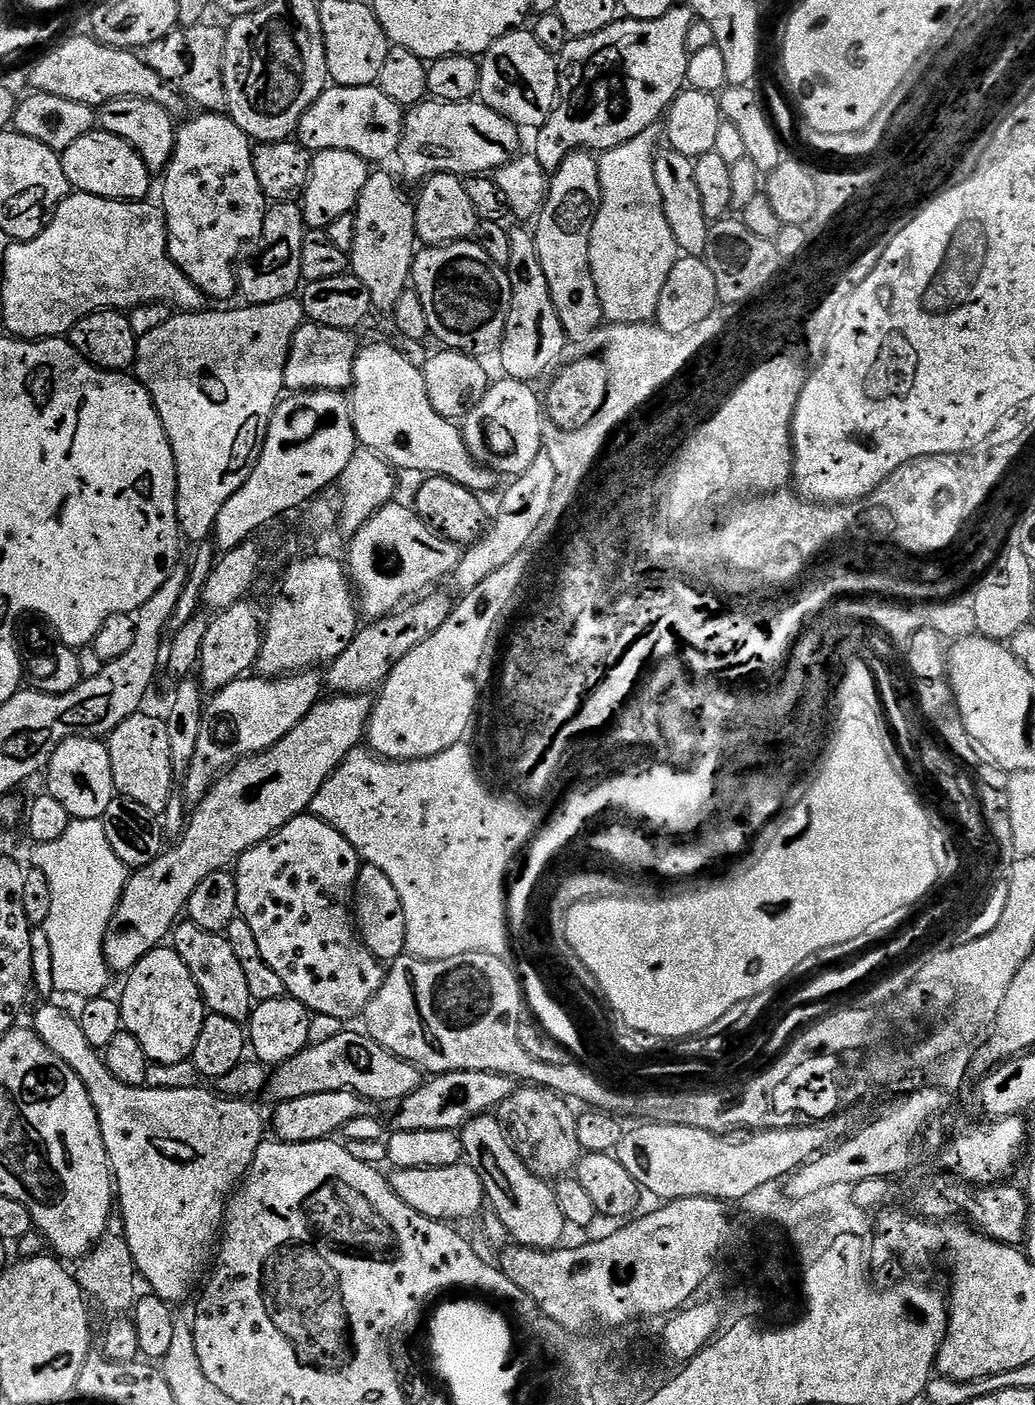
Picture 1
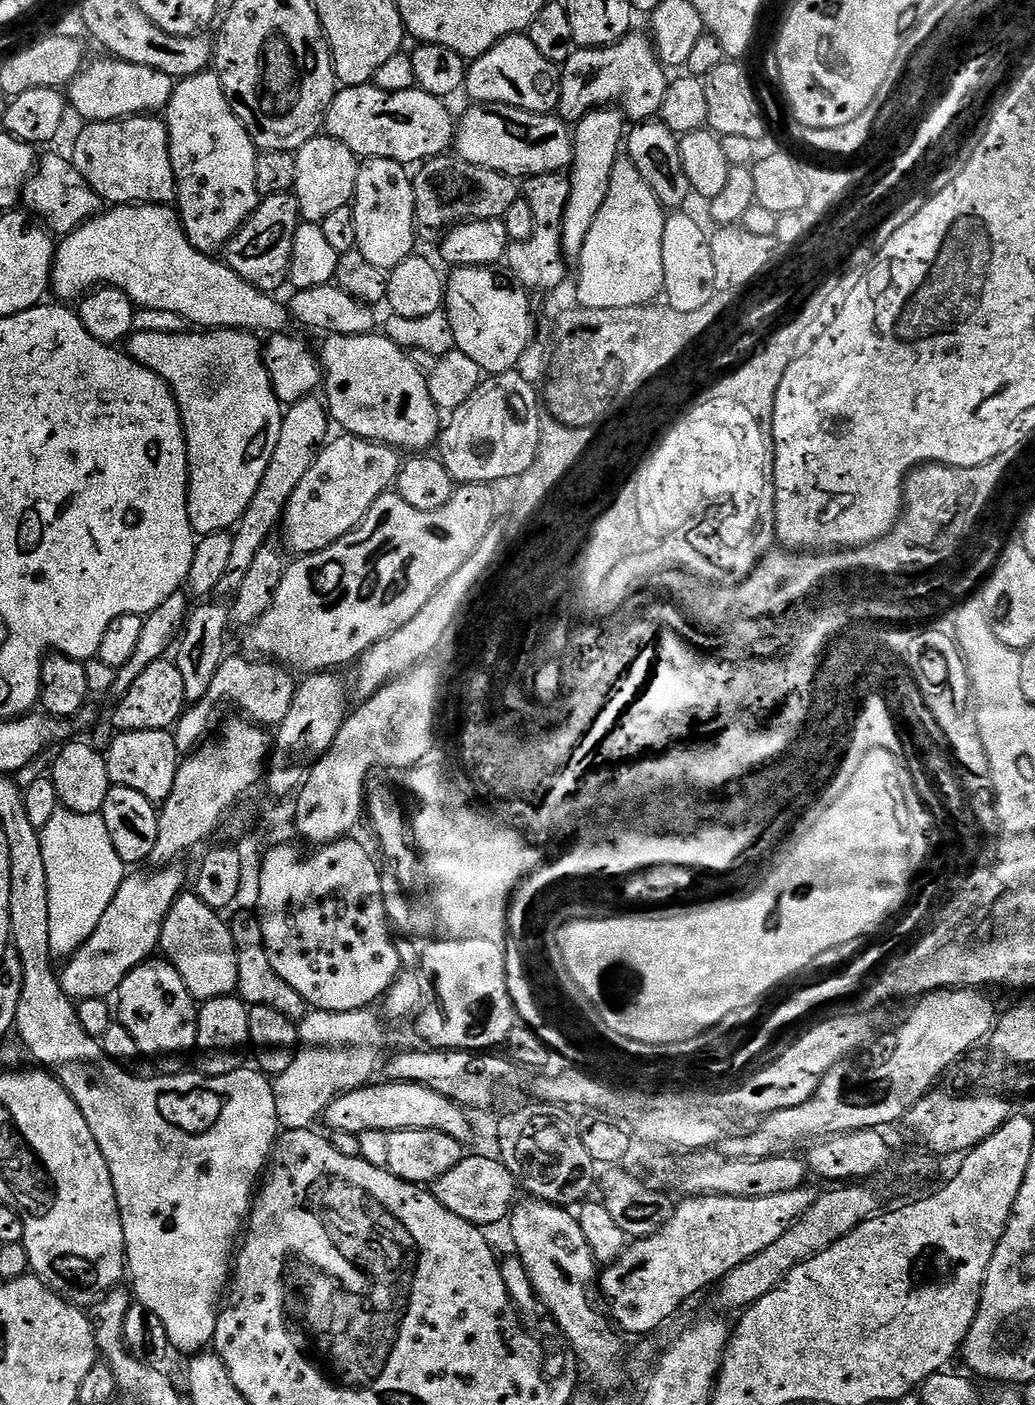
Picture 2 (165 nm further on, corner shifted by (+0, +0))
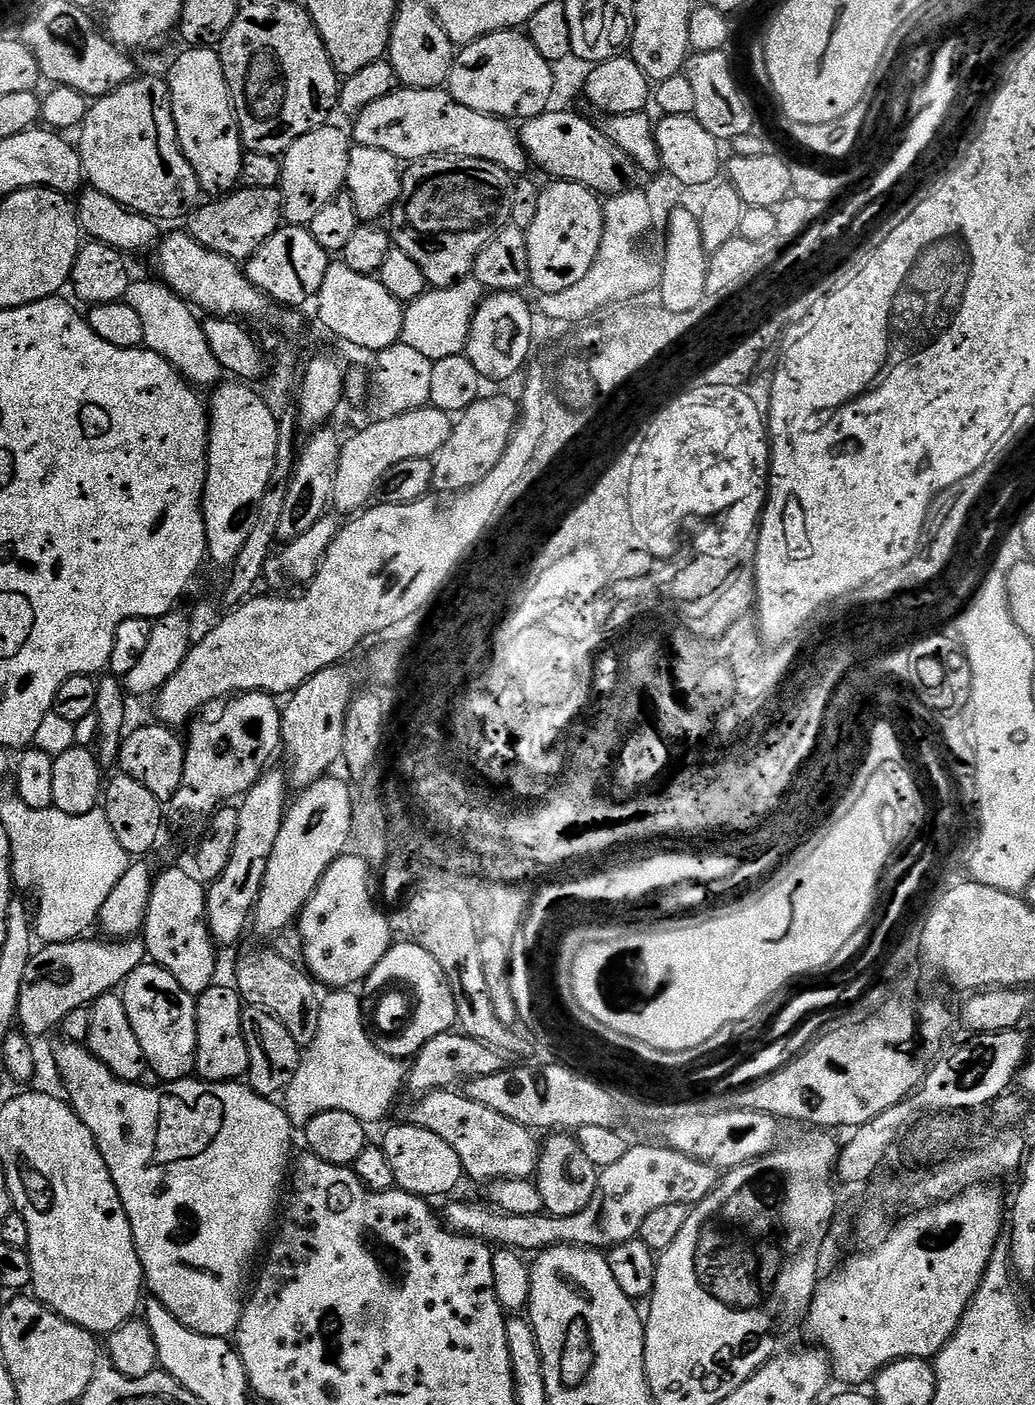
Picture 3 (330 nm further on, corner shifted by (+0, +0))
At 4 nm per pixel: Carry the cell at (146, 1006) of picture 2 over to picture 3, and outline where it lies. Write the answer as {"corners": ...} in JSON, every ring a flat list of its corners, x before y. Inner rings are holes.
{"corners":[[151,962,139,964,122,985,122,995,126,1014,130,1018,130,1026,134,1026,134,1034,138,1042,142,1042,144,1063,160,1082,187,1080,193,1075,196,1067,196,1001,178,982,174,982,174,974]]}

